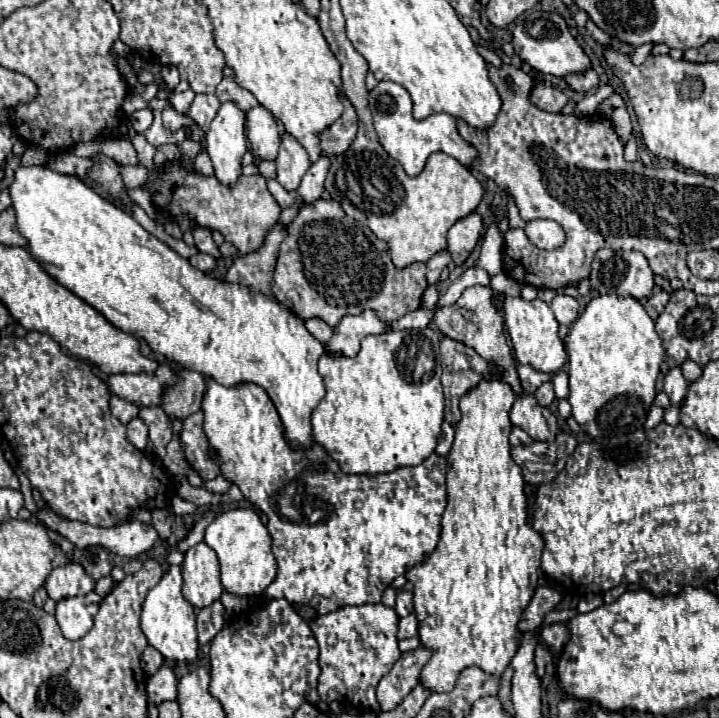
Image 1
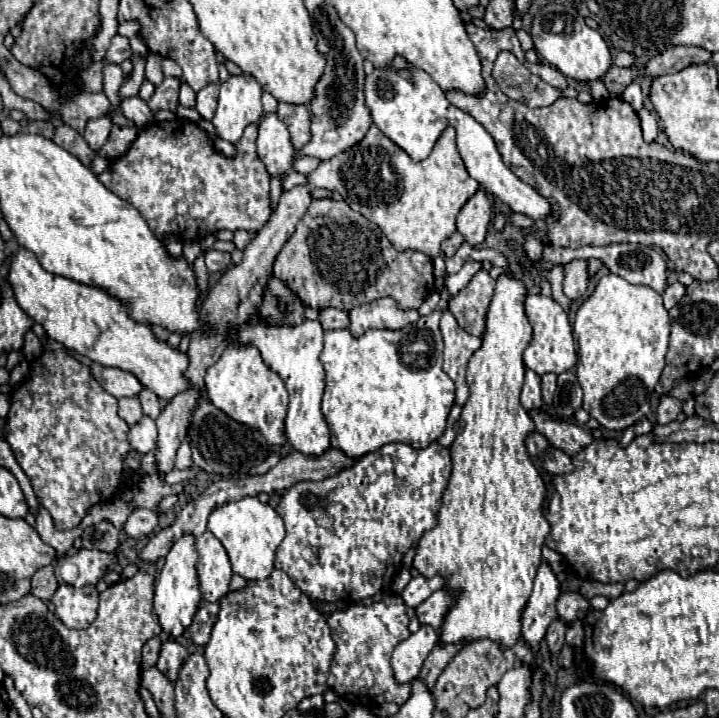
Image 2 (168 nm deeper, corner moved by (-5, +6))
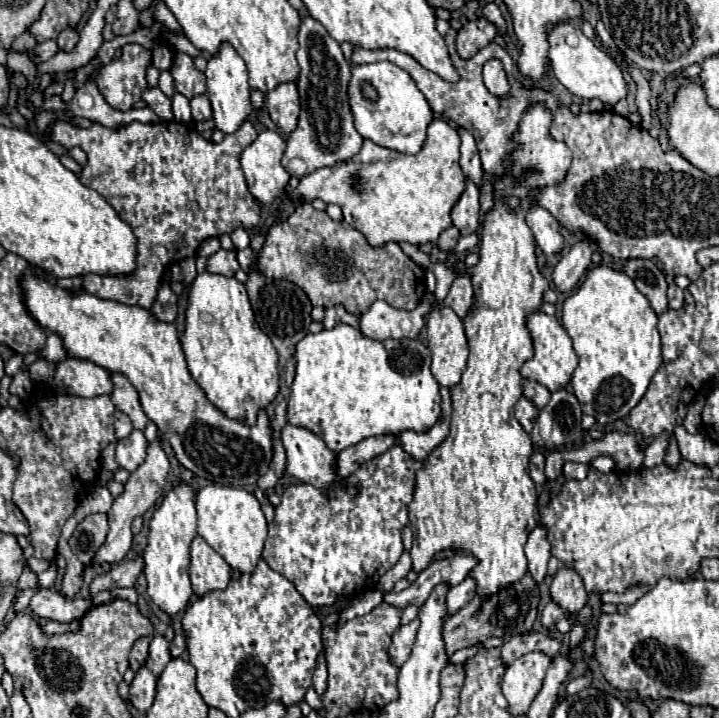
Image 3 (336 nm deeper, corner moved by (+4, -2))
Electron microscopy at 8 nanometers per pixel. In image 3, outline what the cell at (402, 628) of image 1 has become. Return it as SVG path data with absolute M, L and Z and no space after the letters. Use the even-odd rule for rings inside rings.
M466 578L458 586L452 586L446 592L446 616L452 616L460 608L464 608L474 596L476 596L476 592L474 592L474 580L470 580L470 578Z

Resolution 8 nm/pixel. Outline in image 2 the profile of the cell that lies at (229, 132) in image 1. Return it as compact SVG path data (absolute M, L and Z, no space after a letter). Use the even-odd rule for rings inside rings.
M231 74L225 82L219 82L219 106L211 120L217 136L235 144L245 126L259 122L263 116L261 108L263 88L251 74Z

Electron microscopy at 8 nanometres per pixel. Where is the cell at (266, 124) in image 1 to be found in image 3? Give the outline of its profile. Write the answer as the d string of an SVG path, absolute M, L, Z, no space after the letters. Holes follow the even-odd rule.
M264 130L258 138L244 148L240 162L246 176L248 190L258 202L274 202L286 192L290 174L282 166L286 138L280 132Z

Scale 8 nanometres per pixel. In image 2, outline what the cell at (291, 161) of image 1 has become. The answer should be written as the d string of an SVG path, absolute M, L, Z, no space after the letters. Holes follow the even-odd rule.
M279 102L277 116L289 128L295 150L301 150L301 146L311 140L311 132L309 132L309 124L311 124L311 120L309 120L311 118L309 104Z

